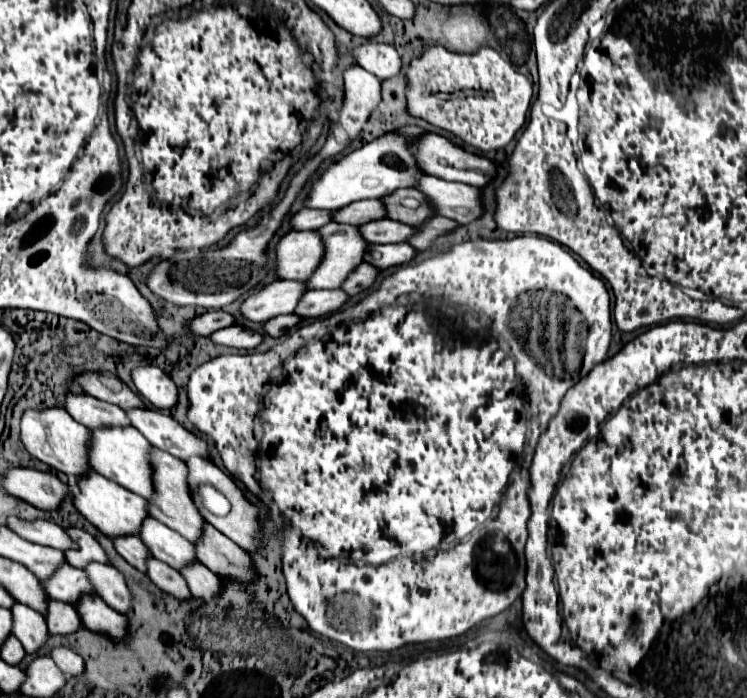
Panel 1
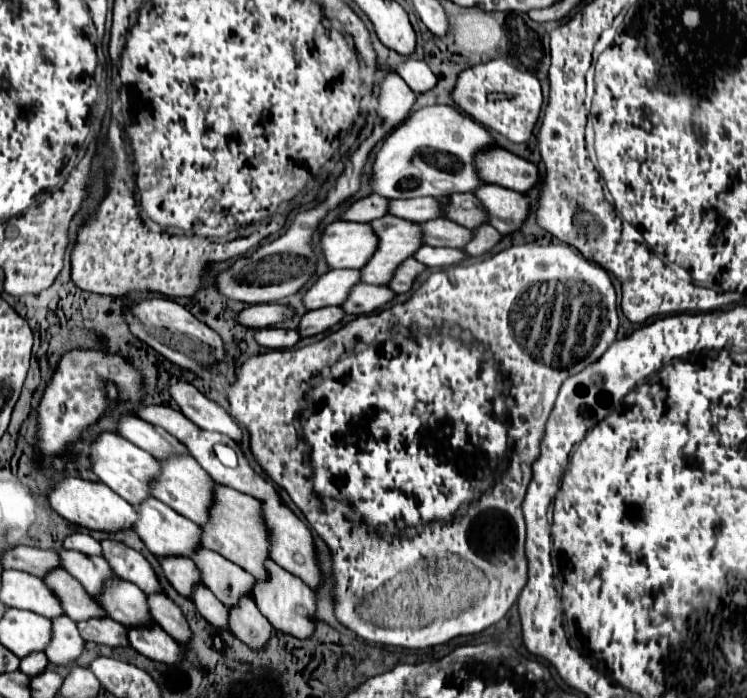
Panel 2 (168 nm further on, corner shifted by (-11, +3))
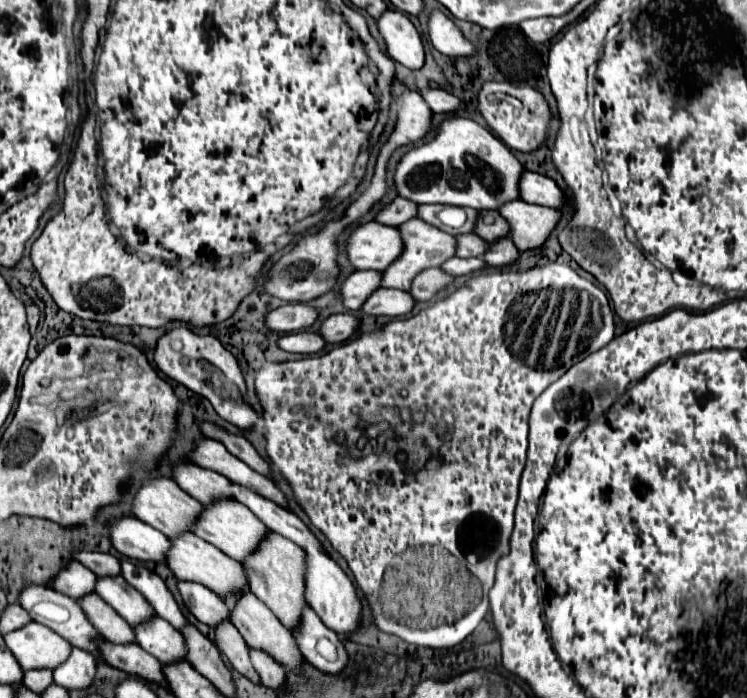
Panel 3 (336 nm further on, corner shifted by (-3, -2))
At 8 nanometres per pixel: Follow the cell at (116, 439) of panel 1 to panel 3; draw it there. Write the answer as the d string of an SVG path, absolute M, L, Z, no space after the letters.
M217 498L211 504L203 504L203 510L197 514L197 518L191 526L193 534L197 534L199 538L217 546L221 552L225 552L227 556L231 556L235 560L243 560L259 544L265 530L267 530L267 526L259 518L255 518L247 506L243 506L231 498Z

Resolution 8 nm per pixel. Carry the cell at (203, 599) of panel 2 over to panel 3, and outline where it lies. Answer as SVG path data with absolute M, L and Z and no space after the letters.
M221 620L213 630L215 630L215 646L225 654L229 664L237 672L247 676L249 680L259 682L259 676L257 676L257 672L253 670L253 666L249 662L247 644L245 644L243 636L239 636L237 628L229 620Z

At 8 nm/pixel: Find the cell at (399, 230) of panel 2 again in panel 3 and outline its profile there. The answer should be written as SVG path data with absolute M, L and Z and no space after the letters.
M407 220L401 226L397 226L401 232L401 240L403 240L403 252L401 256L391 262L383 272L381 272L381 286L383 288L399 288L399 290L407 290L407 284L411 284L411 276L415 276L417 272L421 272L423 268L437 268L439 264L443 264L443 260L451 258L455 254L455 238L451 234L441 232L439 228L423 222L423 220Z

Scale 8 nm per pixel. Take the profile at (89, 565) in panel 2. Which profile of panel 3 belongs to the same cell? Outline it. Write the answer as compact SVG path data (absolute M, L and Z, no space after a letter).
M97 576L95 594L111 604L111 608L129 624L131 620L143 620L147 612L153 612L147 600L133 586L129 586L123 576Z

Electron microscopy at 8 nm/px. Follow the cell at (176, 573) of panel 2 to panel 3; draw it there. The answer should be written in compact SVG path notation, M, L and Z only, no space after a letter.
M177 582L179 594L187 610L207 626L215 626L219 620L227 618L227 608L223 608L223 600L203 584L197 582Z

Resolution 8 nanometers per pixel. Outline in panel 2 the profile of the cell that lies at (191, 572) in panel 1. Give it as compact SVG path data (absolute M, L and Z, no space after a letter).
M243 599L239 609L229 609L229 623L233 633L251 649L261 649L271 639L273 627L251 599Z

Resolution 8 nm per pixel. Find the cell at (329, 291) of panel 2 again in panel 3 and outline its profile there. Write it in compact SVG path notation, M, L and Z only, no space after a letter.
M357 270L353 274L349 274L341 288L337 290L341 296L341 302L347 310L355 312L359 310L359 304L363 304L363 300L375 290L379 288L379 272L371 272L371 270Z

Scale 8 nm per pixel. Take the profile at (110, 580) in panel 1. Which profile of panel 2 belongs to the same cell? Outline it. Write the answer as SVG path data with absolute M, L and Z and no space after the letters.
M149 595L147 601L153 619L163 627L163 631L167 631L179 643L187 643L187 639L191 639L191 629L187 627L187 619L177 603L165 595Z

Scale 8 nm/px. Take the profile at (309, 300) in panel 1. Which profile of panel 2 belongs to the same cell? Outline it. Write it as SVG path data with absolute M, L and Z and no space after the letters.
M359 283L351 289L349 299L341 307L351 315L369 315L369 313L381 309L383 305L387 305L389 301L393 301L395 295L397 293L391 291L391 287L387 287L387 285Z

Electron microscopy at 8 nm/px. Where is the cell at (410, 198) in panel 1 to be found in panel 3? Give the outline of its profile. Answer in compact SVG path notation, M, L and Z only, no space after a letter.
M479 210L475 234L485 242L499 240L499 236L507 236L507 222L495 210Z

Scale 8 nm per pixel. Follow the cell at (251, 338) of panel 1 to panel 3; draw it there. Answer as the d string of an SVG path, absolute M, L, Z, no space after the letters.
M293 332L285 334L277 340L277 346L285 352L297 352L297 354L313 354L319 352L325 344L315 336L315 332Z

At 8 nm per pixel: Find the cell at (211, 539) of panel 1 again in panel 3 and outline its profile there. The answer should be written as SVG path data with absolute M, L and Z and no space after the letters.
M307 606L307 610L301 614L301 622L291 630L295 644L299 652L319 670L323 672L341 672L341 668L347 664L347 652L339 640L339 636L329 630L315 612Z

